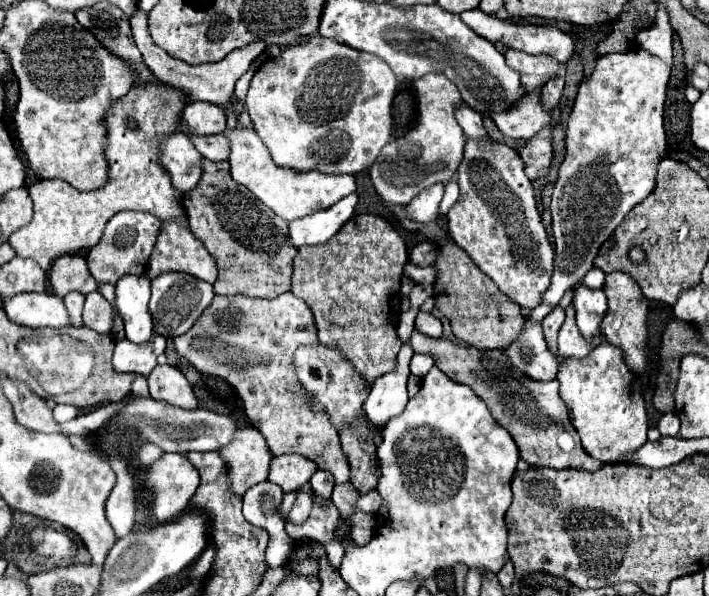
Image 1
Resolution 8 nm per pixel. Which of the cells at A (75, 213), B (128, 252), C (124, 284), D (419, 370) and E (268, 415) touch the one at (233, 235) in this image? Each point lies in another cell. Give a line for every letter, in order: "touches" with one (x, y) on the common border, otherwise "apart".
A: touches (183, 209)
B: apart
C: apart
D: apart
E: touches (252, 297)

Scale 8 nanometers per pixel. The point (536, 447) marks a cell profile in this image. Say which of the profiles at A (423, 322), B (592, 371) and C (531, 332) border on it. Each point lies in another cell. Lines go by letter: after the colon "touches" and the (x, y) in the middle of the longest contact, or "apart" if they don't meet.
A: touches (426, 334)
B: touches (574, 426)
C: touches (524, 372)

